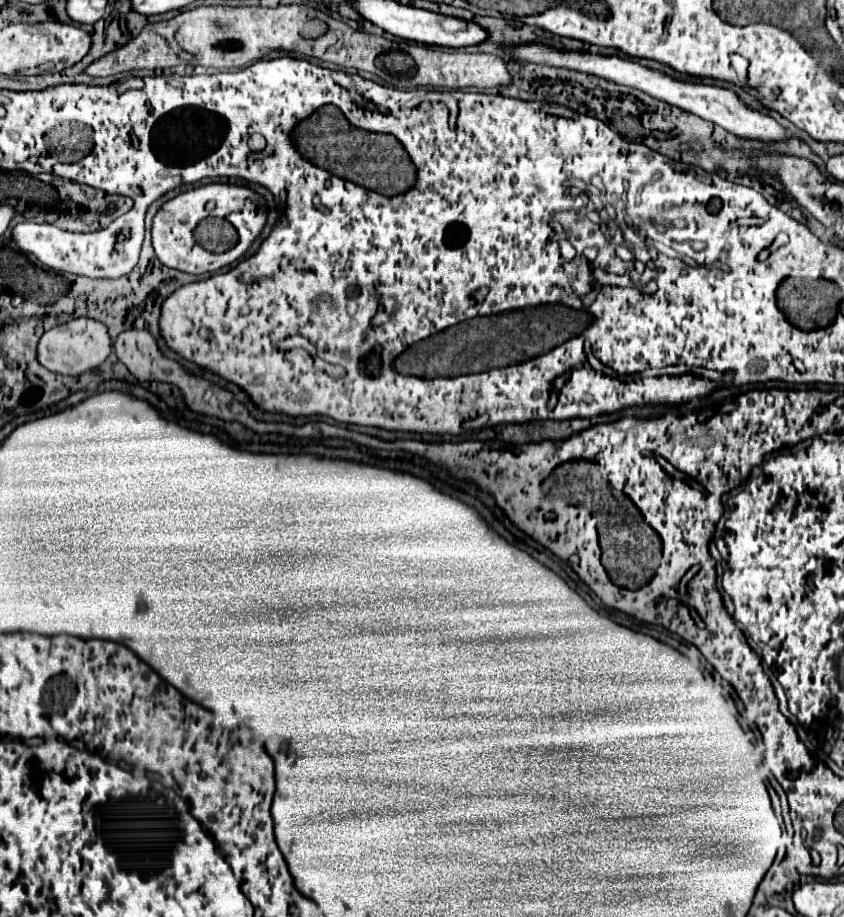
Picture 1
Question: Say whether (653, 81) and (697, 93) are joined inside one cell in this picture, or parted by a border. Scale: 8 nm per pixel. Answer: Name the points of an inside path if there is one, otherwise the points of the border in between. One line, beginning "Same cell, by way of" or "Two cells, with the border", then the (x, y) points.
Same cell, by way of (675, 88)

